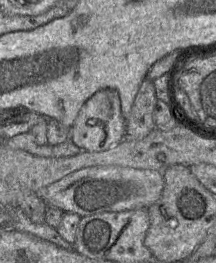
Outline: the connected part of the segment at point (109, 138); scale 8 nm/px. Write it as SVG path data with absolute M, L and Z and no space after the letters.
M101 89L81 107L71 129L70 141L87 152L103 152L114 147L126 137L127 121L121 113L119 95L112 89Z

